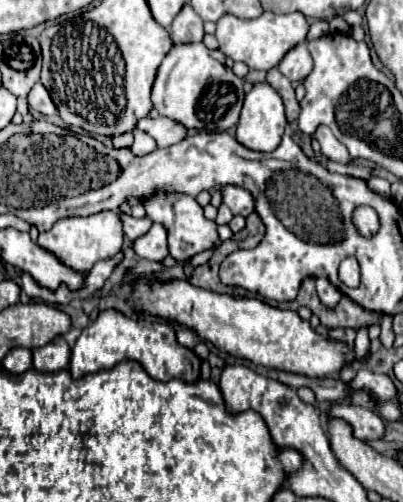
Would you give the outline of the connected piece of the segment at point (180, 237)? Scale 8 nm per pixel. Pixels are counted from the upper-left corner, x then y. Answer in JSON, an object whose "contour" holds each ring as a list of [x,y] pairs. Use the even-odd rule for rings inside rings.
{"contour":[[[164,192],[164,194],[154,194],[154,196],[144,198],[142,204],[146,208],[146,216],[154,224],[162,224],[168,230],[170,256],[174,256],[178,262],[188,262],[194,254],[208,250],[216,244],[216,240],[218,240],[216,224],[212,220],[204,218],[202,208],[198,206],[198,202],[192,196],[178,194],[178,192]]]}

